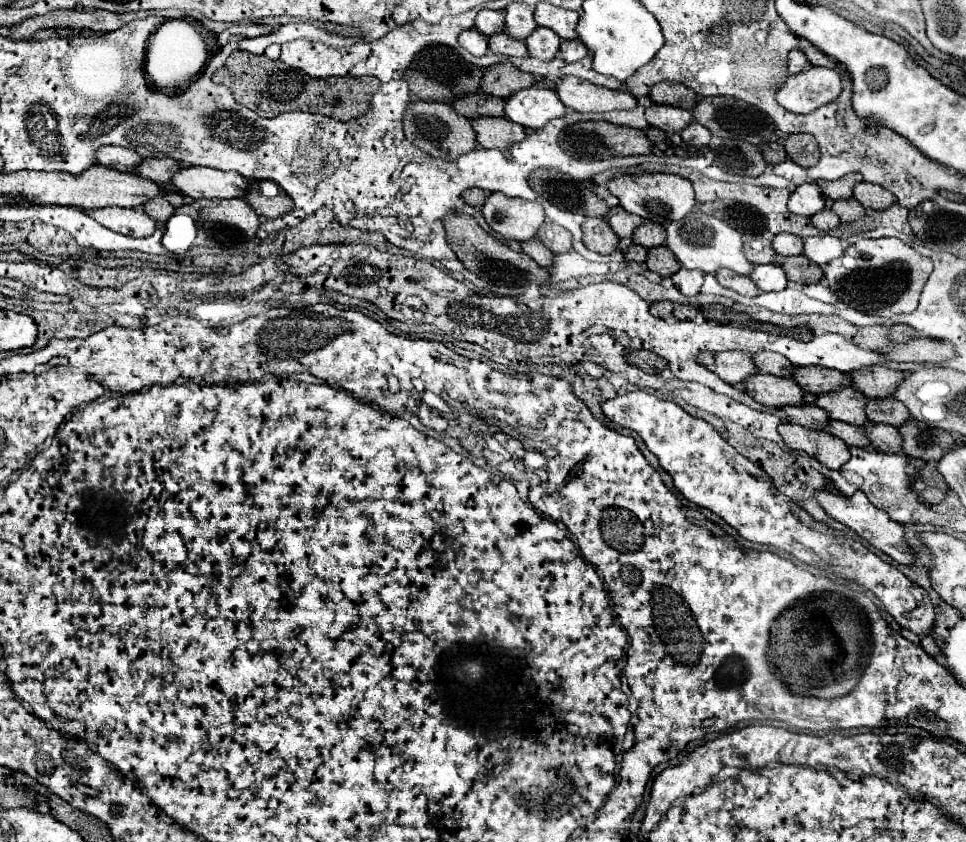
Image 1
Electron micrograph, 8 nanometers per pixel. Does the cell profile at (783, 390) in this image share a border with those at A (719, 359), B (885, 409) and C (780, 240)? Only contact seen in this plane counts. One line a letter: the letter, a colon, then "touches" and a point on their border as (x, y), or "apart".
A: touches (747, 377)
B: apart
C: apart

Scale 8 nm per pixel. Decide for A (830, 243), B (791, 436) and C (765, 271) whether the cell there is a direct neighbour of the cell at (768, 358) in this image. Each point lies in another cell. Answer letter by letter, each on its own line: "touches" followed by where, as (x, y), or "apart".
A: apart
B: apart
C: apart

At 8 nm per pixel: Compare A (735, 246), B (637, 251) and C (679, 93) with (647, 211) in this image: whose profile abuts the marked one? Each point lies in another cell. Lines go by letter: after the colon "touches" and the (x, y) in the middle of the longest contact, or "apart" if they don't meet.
A: touches (680, 219)
B: apart
C: apart

